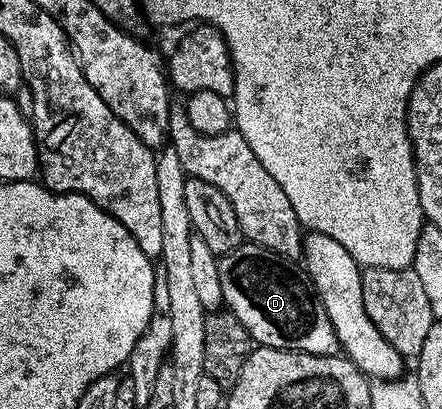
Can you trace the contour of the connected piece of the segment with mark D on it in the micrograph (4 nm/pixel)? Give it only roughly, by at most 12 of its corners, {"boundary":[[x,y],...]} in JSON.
{"boundary":[[243,242],[218,259],[254,345],[338,355],[304,271]]}

